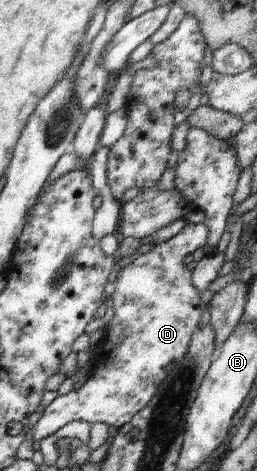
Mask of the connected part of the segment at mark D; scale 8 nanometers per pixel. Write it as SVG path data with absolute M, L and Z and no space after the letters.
M187 224L180 233L165 243L154 246L151 251L136 257L131 265L124 267L114 279L114 317L105 326L104 336L94 348L94 359L89 378L78 391L74 389L67 395L56 397L44 411L32 430L34 443L56 433L60 428L74 420L90 423L105 423L118 429L127 425L154 398L168 373L183 361L192 340L194 331L208 304L204 293L192 284L192 272L184 264L185 257L198 248L205 248L208 229L203 224Z

